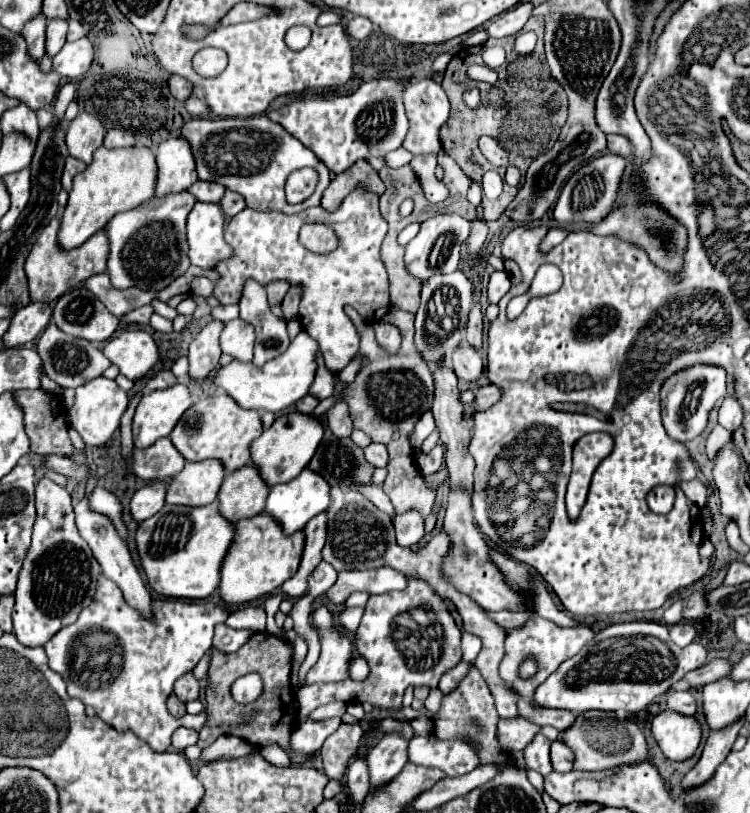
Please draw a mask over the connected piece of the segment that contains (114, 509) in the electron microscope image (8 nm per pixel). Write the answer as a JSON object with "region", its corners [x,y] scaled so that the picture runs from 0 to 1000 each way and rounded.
{"region":[[[128,600],[125,605],[123,605],[123,610],[120,610],[120,622],[128,627],[128,630],[133,630],[133,632],[141,632],[149,642],[152,642],[152,647],[157,649],[157,657],[168,664],[171,662],[171,654],[168,654],[168,647],[163,645],[163,622],[160,622],[160,617],[157,617],[157,613],[149,608],[149,605],[144,605],[144,603],[139,603],[139,600]]]}

